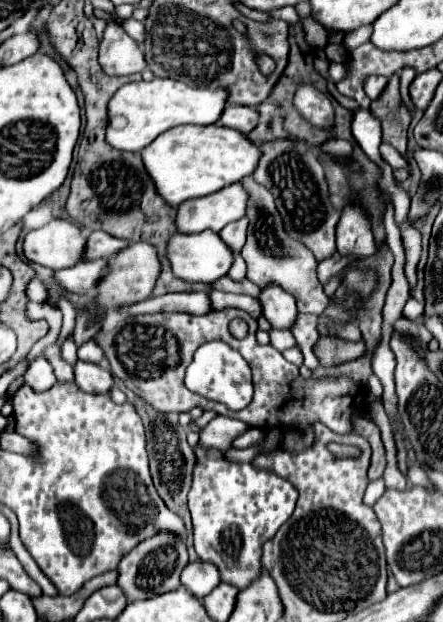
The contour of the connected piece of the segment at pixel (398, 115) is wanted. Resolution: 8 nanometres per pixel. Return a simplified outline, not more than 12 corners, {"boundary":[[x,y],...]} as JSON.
{"boundary":[[393,74],[371,114],[383,126],[383,140],[407,158],[411,112],[399,94]]}

